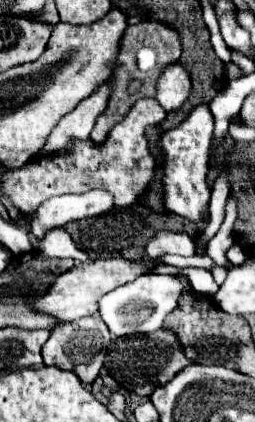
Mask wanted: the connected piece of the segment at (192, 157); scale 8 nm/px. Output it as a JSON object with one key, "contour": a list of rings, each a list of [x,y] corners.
{"contour":[[[199,104],[193,108],[189,118],[173,130],[167,130],[161,140],[159,148],[165,156],[165,208],[167,212],[179,214],[197,224],[203,232],[209,226],[209,200],[211,188],[207,186],[209,174],[209,144],[211,134],[215,128],[215,116],[209,110],[209,104]]]}

